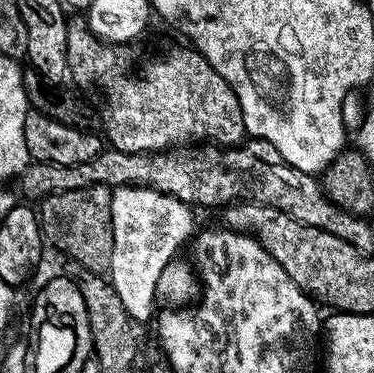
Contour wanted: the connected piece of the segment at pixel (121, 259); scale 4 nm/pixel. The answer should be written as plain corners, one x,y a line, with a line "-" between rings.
126,184
111,194
113,210
113,262
109,279
136,325
142,326
157,312
157,278
161,270
176,259
179,247
186,245
196,231
192,209
176,196
158,192
156,188
144,188

